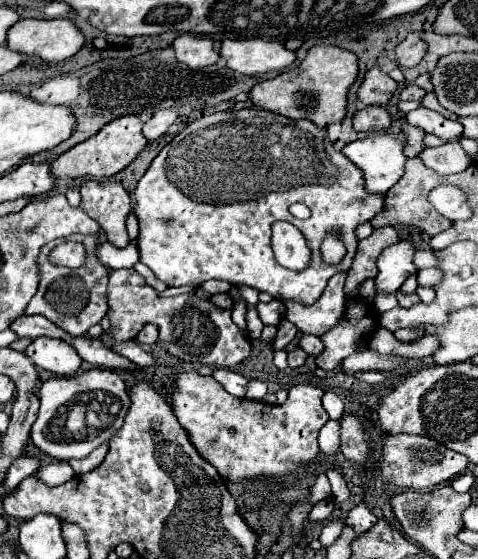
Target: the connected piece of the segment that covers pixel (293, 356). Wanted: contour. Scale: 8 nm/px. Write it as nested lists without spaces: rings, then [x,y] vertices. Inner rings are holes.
[[[297,347],[296,349],[288,353],[287,357],[288,366],[292,369],[301,367],[305,363],[307,356],[308,355],[306,354],[305,351]]]

